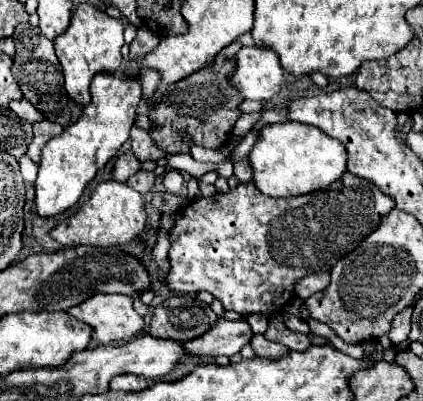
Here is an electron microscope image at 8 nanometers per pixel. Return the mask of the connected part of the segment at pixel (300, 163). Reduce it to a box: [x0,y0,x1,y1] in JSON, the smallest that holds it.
[250,122,348,198]

